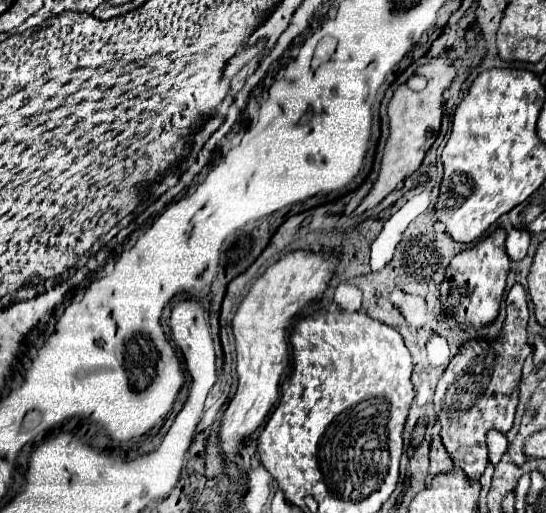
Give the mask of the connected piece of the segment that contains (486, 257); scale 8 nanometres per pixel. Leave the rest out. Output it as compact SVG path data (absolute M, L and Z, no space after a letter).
M497 228L479 244L459 252L449 268L447 278L441 284L441 304L445 306L447 314L451 314L459 324L469 326L485 326L497 318L499 304L505 292L505 280L509 274L509 256L505 252L505 238L507 232Z

